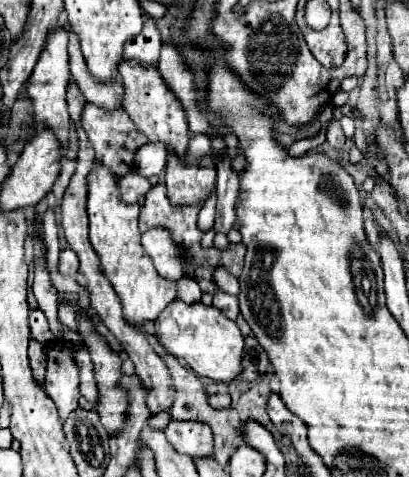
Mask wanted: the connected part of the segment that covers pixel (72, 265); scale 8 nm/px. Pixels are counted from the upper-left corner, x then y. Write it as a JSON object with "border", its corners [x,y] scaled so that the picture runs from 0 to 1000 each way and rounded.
{"border":[[[154,520],[144,532],[144,570],[154,579],[183,579],[193,562],[193,545],[188,532],[174,520]]]}

